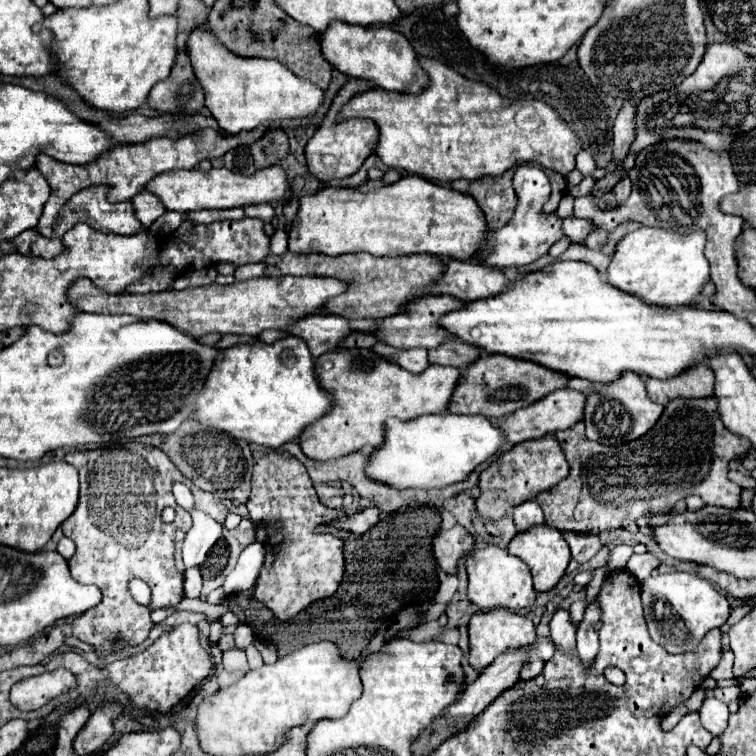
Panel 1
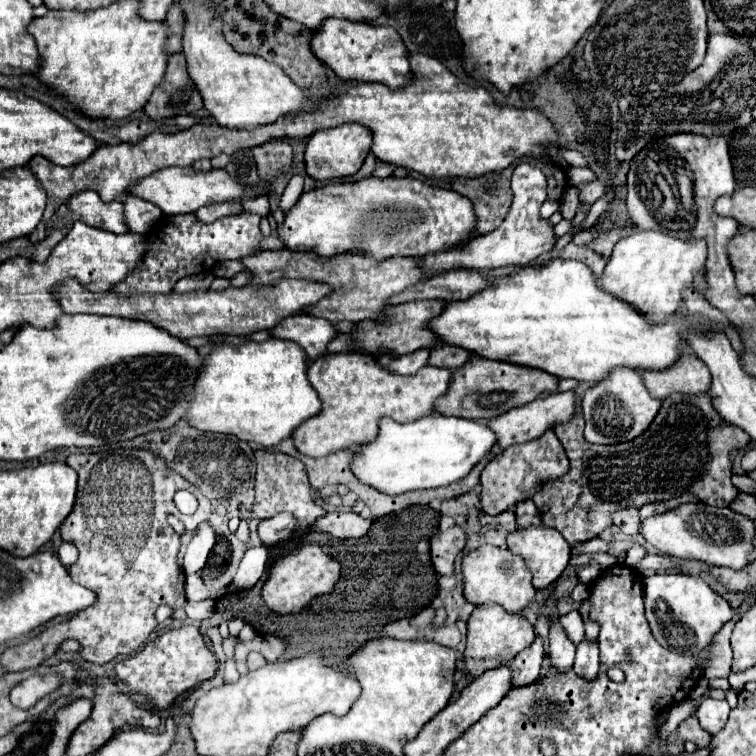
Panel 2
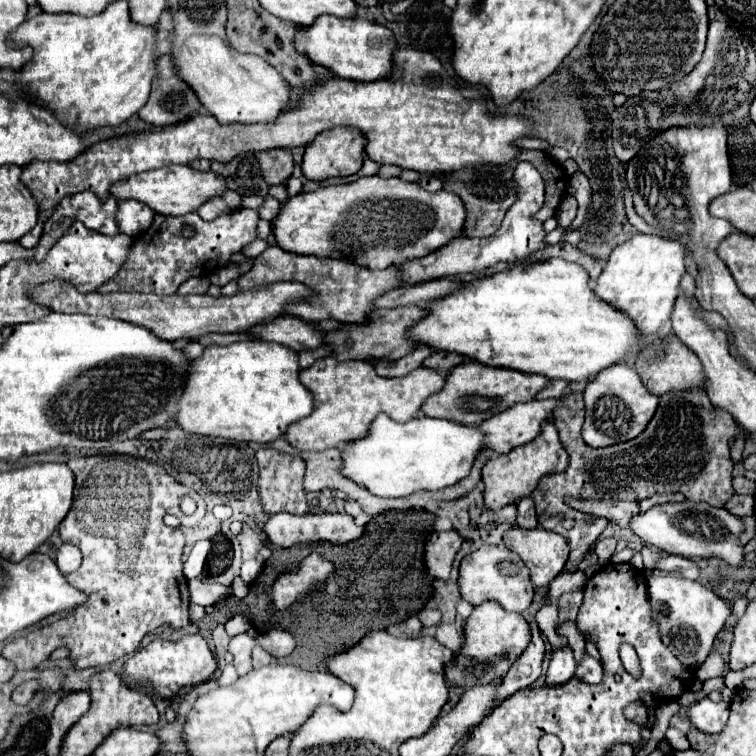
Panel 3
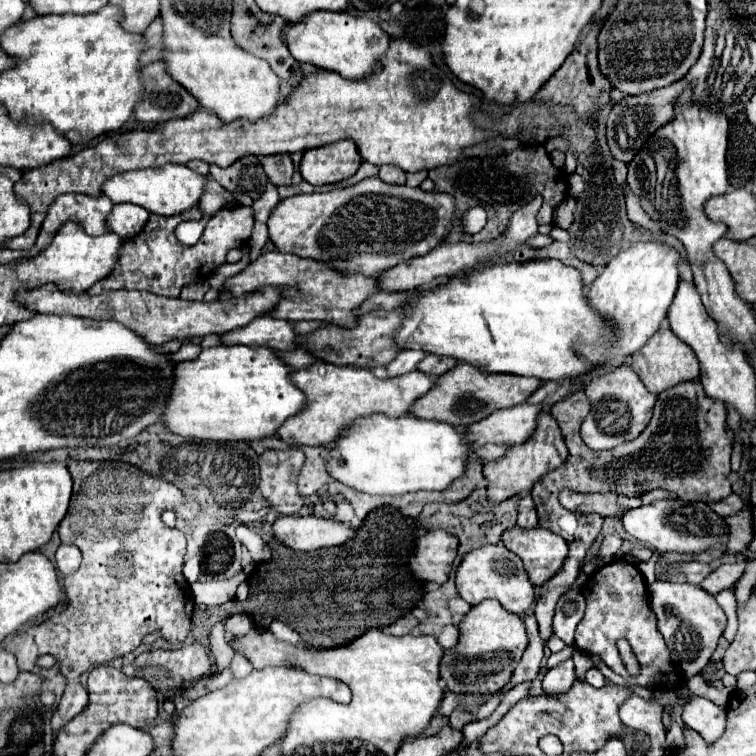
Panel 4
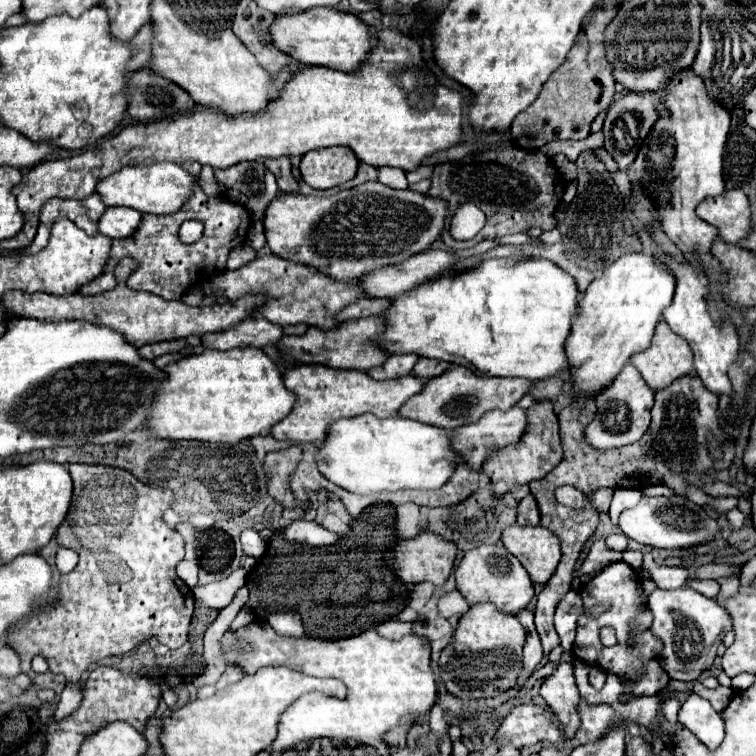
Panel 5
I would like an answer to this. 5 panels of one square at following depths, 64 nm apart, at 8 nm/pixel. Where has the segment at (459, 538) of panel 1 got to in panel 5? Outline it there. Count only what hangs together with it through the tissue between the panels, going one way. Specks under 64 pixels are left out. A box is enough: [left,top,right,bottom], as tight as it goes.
[386,532,456,586]

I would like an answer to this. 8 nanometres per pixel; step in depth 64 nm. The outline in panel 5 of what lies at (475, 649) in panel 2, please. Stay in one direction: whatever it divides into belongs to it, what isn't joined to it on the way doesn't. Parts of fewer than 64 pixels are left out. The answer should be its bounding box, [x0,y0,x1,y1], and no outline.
[440,602,526,700]

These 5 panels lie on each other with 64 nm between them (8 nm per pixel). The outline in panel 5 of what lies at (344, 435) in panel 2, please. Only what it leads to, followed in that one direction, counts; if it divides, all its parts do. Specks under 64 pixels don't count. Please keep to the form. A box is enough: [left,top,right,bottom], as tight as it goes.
[270,364,426,442]

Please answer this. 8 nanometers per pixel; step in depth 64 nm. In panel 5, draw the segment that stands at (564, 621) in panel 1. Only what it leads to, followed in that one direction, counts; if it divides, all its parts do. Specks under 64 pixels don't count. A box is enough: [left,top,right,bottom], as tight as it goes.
[540,664,580,738]

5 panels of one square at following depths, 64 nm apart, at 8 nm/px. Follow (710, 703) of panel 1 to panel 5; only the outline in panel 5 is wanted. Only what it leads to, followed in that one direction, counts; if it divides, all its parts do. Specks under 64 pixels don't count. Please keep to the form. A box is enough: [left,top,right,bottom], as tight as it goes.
[678,694,724,748]

